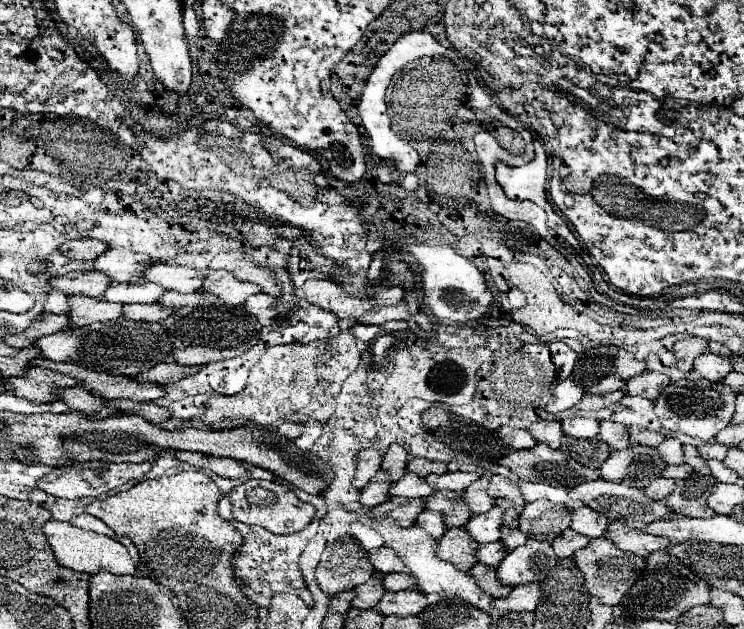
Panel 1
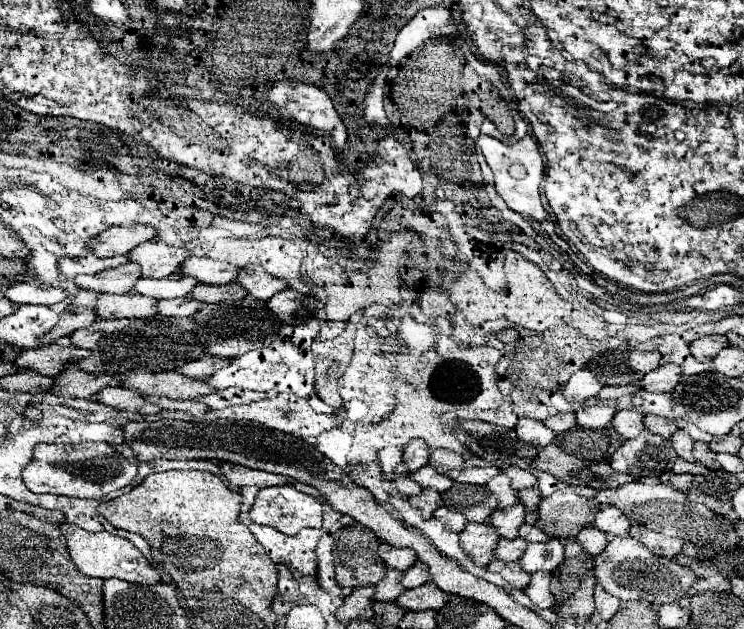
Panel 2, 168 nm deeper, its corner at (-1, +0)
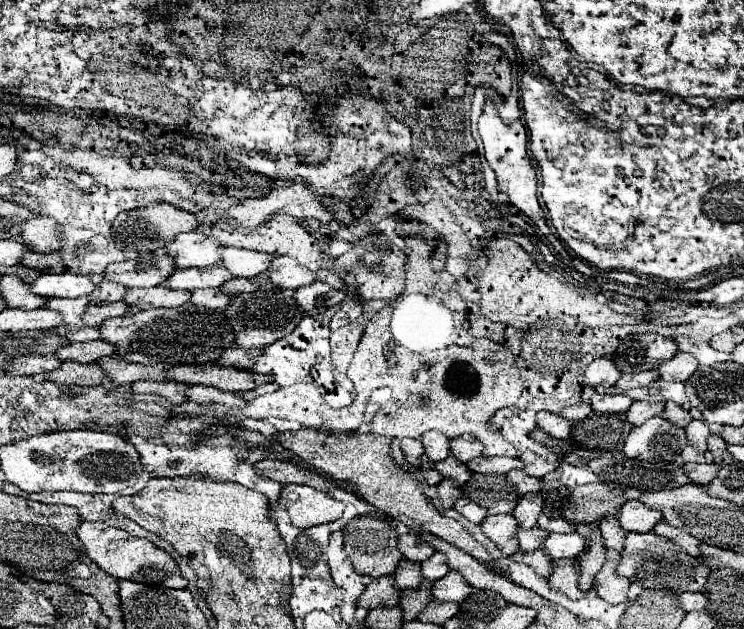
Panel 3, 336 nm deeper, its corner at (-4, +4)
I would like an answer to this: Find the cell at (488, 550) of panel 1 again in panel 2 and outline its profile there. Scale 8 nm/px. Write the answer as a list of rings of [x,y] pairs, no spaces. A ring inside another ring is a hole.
[[[519,537],[511,539],[511,541],[509,539],[499,539],[499,545],[495,547],[495,557],[505,561],[505,563],[517,561],[523,555],[525,547],[527,547],[527,543],[523,539],[519,539]]]

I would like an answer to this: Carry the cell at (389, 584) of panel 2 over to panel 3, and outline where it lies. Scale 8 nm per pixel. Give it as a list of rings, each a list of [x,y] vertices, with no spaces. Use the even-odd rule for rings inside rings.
[[[400,561],[396,573],[394,573],[394,579],[396,579],[396,587],[398,589],[408,589],[408,587],[418,587],[420,581],[422,581],[422,573],[420,573],[420,565],[418,563],[412,563],[412,561]]]

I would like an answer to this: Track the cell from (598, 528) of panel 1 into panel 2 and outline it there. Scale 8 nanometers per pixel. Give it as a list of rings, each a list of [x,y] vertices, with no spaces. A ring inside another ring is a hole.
[[[603,505],[595,517],[595,525],[597,529],[601,529],[603,533],[607,533],[607,537],[625,537],[629,531],[629,519],[615,507],[611,505]]]

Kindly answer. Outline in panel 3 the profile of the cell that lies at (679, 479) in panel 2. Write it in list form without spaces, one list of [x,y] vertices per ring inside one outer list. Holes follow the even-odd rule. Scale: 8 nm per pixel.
[[[686,463],[684,465],[688,477],[696,483],[696,485],[702,485],[702,483],[710,483],[718,471],[720,471],[720,465],[718,463],[710,463],[710,465],[700,465],[700,463]]]

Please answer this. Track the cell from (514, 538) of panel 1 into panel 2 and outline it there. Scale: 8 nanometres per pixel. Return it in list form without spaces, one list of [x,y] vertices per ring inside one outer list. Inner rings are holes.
[[[523,525],[521,529],[519,529],[519,537],[521,539],[525,539],[525,541],[547,541],[549,539],[549,535],[545,535],[539,527],[535,527],[535,525]]]

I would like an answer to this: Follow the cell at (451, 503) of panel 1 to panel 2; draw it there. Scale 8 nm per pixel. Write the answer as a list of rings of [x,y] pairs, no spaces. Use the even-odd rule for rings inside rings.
[[[455,483],[449,491],[449,509],[465,513],[467,521],[483,523],[495,511],[497,499],[485,485]]]

